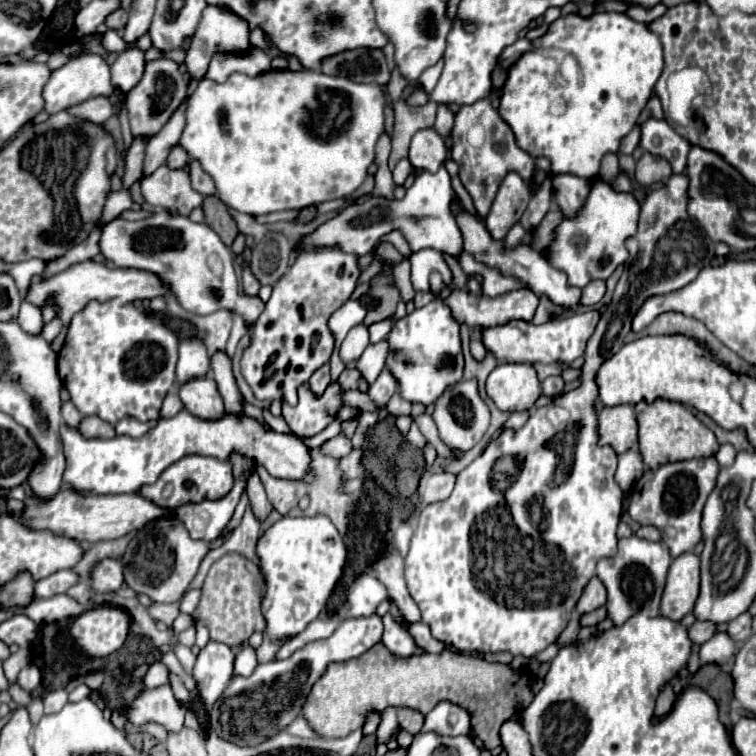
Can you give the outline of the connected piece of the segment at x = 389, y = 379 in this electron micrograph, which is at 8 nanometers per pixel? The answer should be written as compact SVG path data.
M384 369L374 381L374 385L370 387L370 399L378 407L384 407L396 389L398 389L398 379L394 379L394 375L390 375L390 371Z

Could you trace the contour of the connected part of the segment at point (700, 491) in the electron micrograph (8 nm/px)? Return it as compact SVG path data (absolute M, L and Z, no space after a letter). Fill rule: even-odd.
M714 457L706 459L690 459L678 461L670 465L662 465L658 469L646 469L642 479L634 485L630 497L628 513L640 525L654 525L662 533L662 541L668 545L670 555L676 559L678 555L692 551L696 543L702 539L700 519L708 493L714 487L718 475L718 463Z

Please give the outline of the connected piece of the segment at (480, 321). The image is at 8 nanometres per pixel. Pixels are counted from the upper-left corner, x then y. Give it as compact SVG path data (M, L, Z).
M454 289L444 303L450 307L460 325L468 323L468 327L474 329L500 325L510 319L530 321L538 307L538 297L530 289L510 291L494 299L486 295L472 295L464 289Z

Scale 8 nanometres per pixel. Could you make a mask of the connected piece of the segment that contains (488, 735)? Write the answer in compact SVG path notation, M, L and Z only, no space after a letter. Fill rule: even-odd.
M382 643L374 645L364 655L328 665L328 671L318 679L304 705L304 717L322 737L346 737L360 729L370 711L384 713L386 707L408 707L422 715L440 701L458 703L468 709L472 717L472 731L484 741L488 749L500 747L500 727L506 719L522 713L534 699L534 675L528 669L512 669L504 663L488 663L482 657L452 653L444 649L438 655L420 653L412 657L398 657Z

